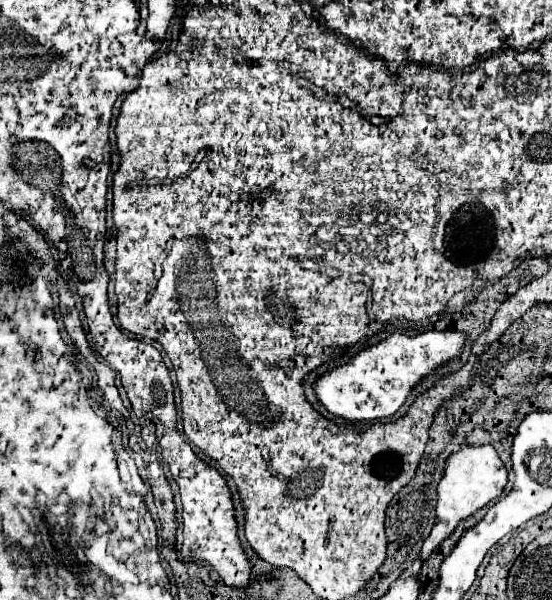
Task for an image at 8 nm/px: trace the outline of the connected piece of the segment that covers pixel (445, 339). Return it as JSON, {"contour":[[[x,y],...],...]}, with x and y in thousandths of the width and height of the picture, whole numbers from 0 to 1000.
{"contour":[[[775,550],[757,560],[736,560],[725,553],[707,557],[688,573],[656,583],[627,610],[576,630],[569,653],[594,687],[634,703],[670,703],[714,693],[768,630],[775,630],[801,607],[837,593],[844,567],[848,557],[833,550]]]}

